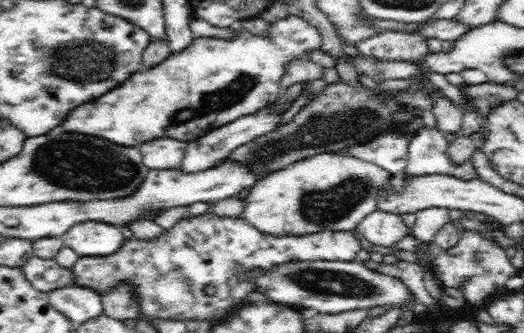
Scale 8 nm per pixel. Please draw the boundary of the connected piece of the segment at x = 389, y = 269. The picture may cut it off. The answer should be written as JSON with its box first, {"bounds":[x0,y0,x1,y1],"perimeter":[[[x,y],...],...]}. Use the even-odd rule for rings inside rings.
{"bounds":[364,259,435,306],"perimeter":[[[372,259],[364,261],[367,267],[379,271],[385,275],[397,277],[401,279],[407,288],[417,297],[420,303],[432,306],[435,301],[426,289],[423,278],[425,271],[422,266],[397,261],[395,264],[386,264],[383,262],[375,262]]]}

